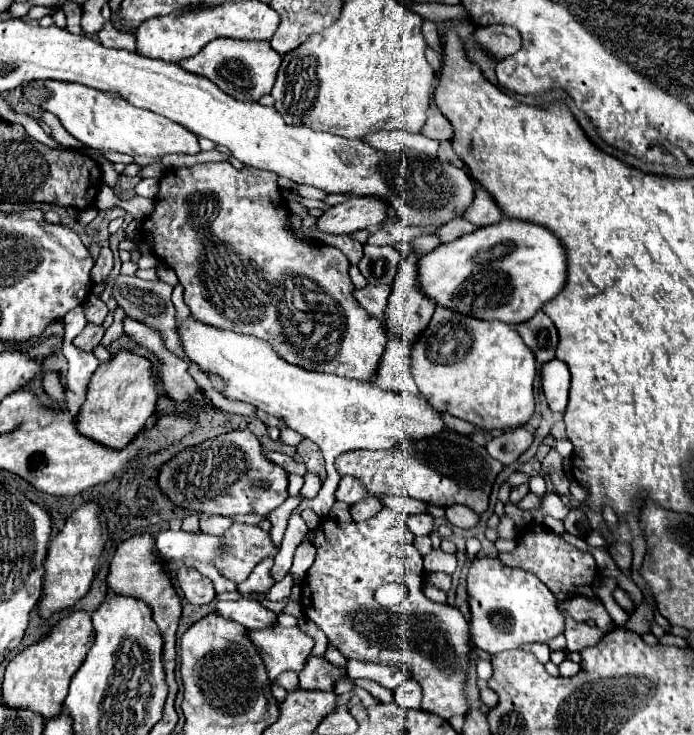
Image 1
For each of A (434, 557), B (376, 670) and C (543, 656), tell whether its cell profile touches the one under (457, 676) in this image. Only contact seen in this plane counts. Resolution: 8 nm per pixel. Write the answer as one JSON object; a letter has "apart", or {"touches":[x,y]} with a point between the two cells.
{"A":{"touches":[423,565]},"B":{"touches":[381,664]},"C":"apart"}

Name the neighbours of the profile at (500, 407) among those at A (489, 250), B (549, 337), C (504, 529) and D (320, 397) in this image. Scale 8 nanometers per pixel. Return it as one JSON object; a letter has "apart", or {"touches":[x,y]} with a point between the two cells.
{"A":{"touches":[475,317]},"B":{"touches":[527,346]},"C":"apart","D":{"touches":[431,405]}}

